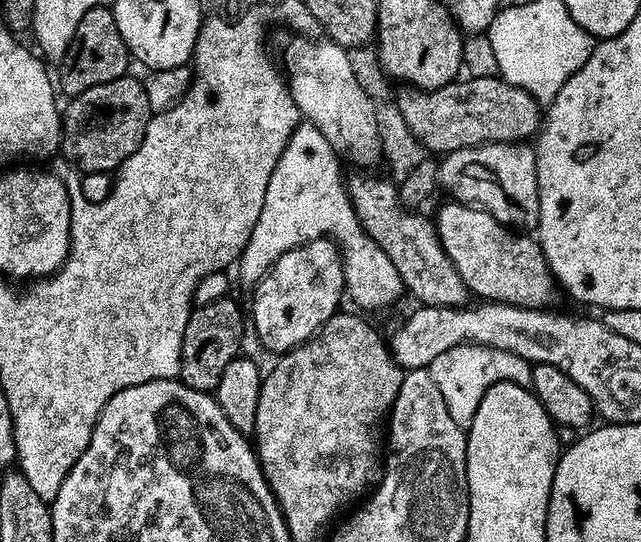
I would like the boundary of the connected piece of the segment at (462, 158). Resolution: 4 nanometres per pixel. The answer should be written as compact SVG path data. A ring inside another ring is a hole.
M513 142L510 144L480 144L477 148L463 148L447 153L439 161L440 188L448 191L453 201L483 208L498 222L507 224L513 230L532 230L540 222L540 198L538 196L538 170L536 150L531 143Z

